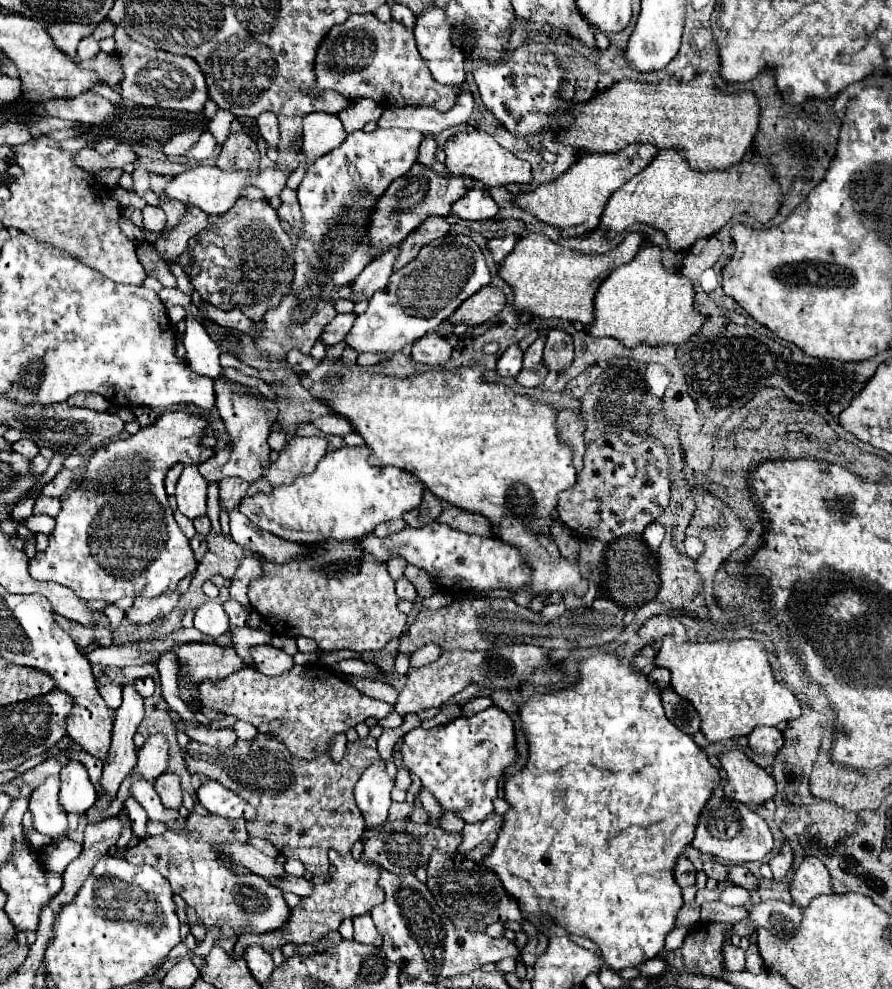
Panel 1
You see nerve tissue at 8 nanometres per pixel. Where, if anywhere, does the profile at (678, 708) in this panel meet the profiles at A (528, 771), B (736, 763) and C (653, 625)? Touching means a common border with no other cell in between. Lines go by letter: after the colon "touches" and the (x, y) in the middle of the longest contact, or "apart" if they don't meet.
A: touches (669, 719)
B: apart
C: apart

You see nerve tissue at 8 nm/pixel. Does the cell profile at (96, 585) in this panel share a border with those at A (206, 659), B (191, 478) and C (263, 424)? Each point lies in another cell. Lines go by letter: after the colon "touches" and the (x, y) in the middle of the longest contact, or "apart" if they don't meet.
A: apart
B: touches (192, 463)
C: touches (208, 458)

